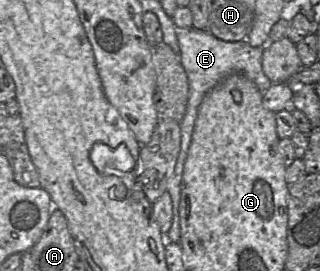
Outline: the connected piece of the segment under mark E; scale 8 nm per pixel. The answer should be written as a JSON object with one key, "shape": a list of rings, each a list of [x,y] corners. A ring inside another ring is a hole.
{"shape":[[[175,26],[176,35],[180,48],[181,64],[188,78],[188,101],[183,119],[180,122],[181,142],[180,150],[175,164],[173,174],[168,179],[166,191],[171,196],[173,206],[172,225],[166,234],[162,233],[164,245],[170,242],[180,242],[180,223],[179,223],[179,201],[180,189],[183,174],[183,167],[187,157],[188,148],[191,142],[192,131],[197,116],[198,107],[205,95],[217,86],[224,77],[234,71],[245,74],[249,79],[261,85],[263,94],[272,85],[272,82],[262,70],[261,60],[265,47],[252,47],[245,40],[236,42],[222,41],[213,36],[208,30],[197,30],[194,28],[183,29]]]}

